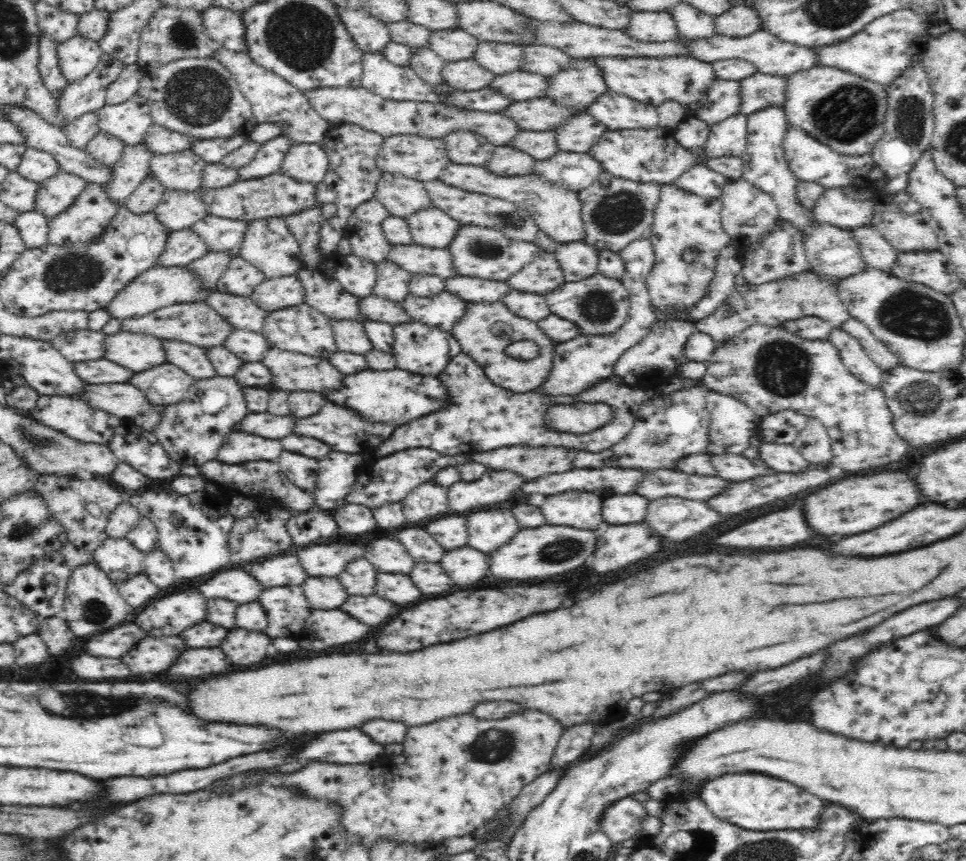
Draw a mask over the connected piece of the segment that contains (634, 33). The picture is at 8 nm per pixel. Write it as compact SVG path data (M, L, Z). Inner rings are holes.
M631 11L630 22L622 31L640 42L670 42L680 35L668 11Z

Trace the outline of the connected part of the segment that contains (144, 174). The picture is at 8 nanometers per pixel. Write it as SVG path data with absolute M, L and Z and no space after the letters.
M143 142L123 148L120 159L111 170L112 179L102 184L107 196L116 205L125 205L128 196L148 177L152 154Z

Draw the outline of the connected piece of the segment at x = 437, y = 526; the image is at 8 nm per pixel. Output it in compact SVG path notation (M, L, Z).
M444 516L425 528L446 550L467 545L468 527L464 516Z

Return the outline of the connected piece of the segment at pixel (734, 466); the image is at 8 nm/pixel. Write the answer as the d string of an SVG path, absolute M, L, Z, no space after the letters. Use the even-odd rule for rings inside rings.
M722 453L710 455L710 460L718 476L734 482L750 480L766 472L766 465L760 458L753 461L741 454Z

